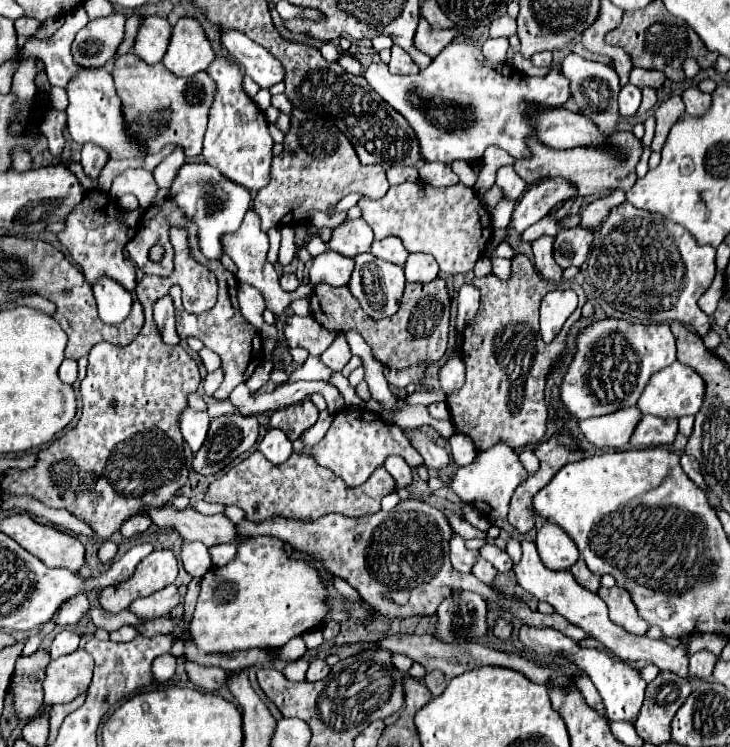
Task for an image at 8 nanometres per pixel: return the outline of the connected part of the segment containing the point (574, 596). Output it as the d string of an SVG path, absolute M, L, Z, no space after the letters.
M521 541L523 547L523 557L521 561L513 567L519 585L529 591L533 597L537 597L539 601L547 601L549 605L553 605L555 613L563 615L569 623L585 629L587 633L591 633L597 641L601 641L613 655L621 657L623 661L647 661L657 665L661 671L671 671L687 681L697 681L695 677L689 675L689 653L687 653L687 643L691 639L691 635L681 639L679 647L671 647L665 641L653 641L647 635L631 635L627 633L623 627L619 627L617 623L611 623L609 619L609 611L607 605L603 603L603 599L599 595L593 595L591 591L587 591L585 587L579 587L579 583L575 583L575 579L571 579L571 571L553 571L547 569L543 565L543 561L539 559L537 547L533 541Z

